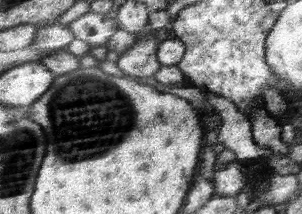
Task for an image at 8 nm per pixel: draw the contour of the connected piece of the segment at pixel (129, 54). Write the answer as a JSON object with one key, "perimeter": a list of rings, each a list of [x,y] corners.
{"perimeter":[[[156,31],[143,40],[137,40],[131,50],[127,50],[120,58],[116,58],[118,66],[125,75],[131,77],[155,77],[164,68],[158,55],[160,43],[161,40]]]}

